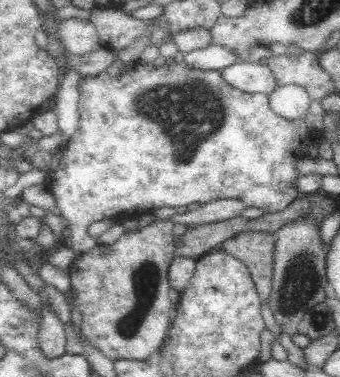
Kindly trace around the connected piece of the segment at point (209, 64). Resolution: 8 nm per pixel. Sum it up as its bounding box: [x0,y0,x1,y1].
[184,43,237,71]

